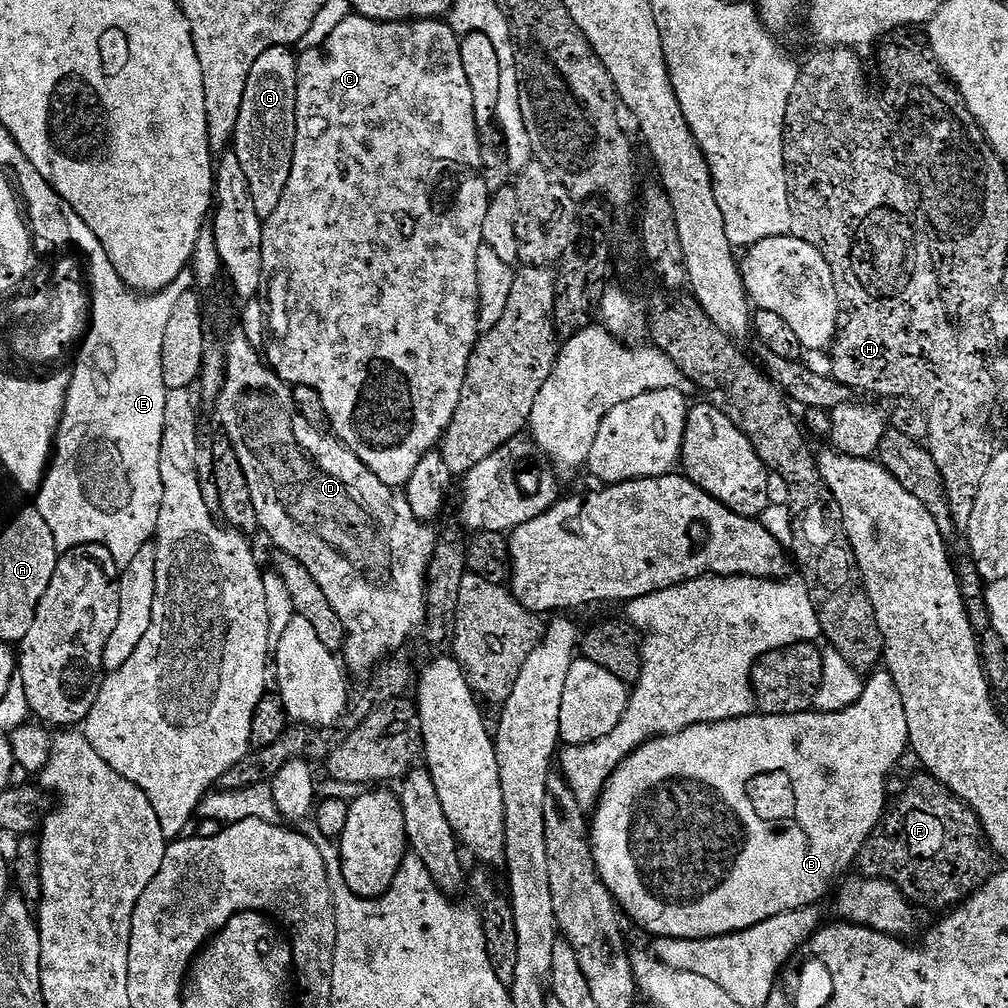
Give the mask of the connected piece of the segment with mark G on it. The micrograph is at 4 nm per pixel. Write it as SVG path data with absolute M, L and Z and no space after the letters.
M271 48L254 62L254 70L246 78L242 114L238 114L234 151L238 162L242 162L242 170L246 170L250 194L254 194L254 206L263 221L278 210L294 162L297 57L290 53L288 48Z

